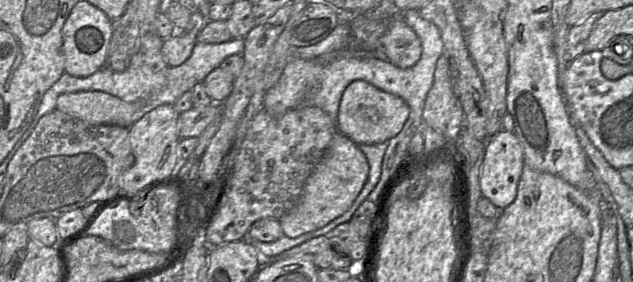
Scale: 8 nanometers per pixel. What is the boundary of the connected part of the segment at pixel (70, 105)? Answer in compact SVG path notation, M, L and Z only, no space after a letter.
M80 91L62 94L57 98L56 110L94 125L116 125L130 128L133 114L142 105L123 101L102 91Z

